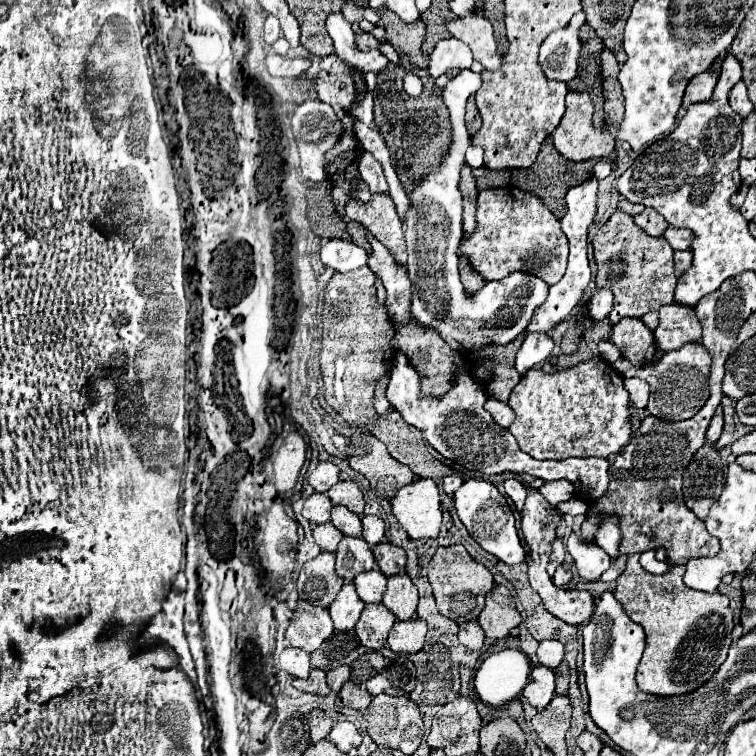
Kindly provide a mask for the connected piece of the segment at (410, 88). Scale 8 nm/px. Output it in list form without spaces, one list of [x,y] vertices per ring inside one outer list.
[[[407,73],[405,83],[403,83],[403,89],[405,89],[405,93],[407,93],[407,95],[417,97],[417,95],[421,95],[421,91],[423,91],[423,81],[421,81],[417,75]]]

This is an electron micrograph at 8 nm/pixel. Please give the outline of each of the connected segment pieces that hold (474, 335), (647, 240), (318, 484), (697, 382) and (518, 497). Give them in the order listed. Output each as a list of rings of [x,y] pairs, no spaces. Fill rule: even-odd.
[[[453,37],[437,43],[429,54],[429,58],[427,71],[433,79],[445,75],[451,69],[459,69],[461,73],[455,75],[453,79],[449,79],[449,83],[443,89],[443,101],[447,105],[449,121],[451,121],[451,145],[449,145],[447,153],[443,155],[441,163],[417,181],[417,185],[413,187],[413,191],[409,195],[409,209],[405,213],[405,243],[407,243],[407,255],[409,255],[407,257],[407,273],[411,279],[411,317],[409,319],[415,321],[423,329],[437,331],[441,335],[441,339],[445,343],[449,343],[453,349],[463,351],[463,353],[473,353],[487,345],[513,343],[517,339],[517,335],[525,331],[533,309],[545,301],[549,285],[537,277],[517,273],[517,275],[509,275],[509,277],[493,283],[493,297],[469,297],[465,293],[465,287],[459,279],[459,257],[457,257],[457,243],[463,237],[463,219],[461,219],[463,197],[459,191],[459,173],[461,173],[461,167],[465,165],[465,151],[469,147],[469,135],[467,135],[467,125],[465,125],[465,103],[481,87],[481,79],[477,73],[469,71],[471,63],[473,63],[473,53],[469,51],[469,47],[465,47],[465,43],[461,43]]]
[[[615,211],[611,219],[597,231],[591,241],[597,263],[597,285],[611,289],[615,295],[615,307],[609,315],[611,325],[623,317],[641,319],[649,311],[659,311],[663,305],[673,303],[673,291],[677,277],[673,271],[673,249],[661,237],[649,237],[639,227],[633,227],[633,219],[627,213]]]
[[[319,461],[307,481],[315,491],[325,493],[329,487],[333,487],[333,483],[339,481],[339,467],[331,461]]]
[[[687,343],[681,349],[669,351],[663,355],[661,363],[655,365],[655,369],[641,369],[641,367],[633,367],[627,359],[617,359],[613,363],[613,367],[617,369],[619,375],[623,377],[643,377],[649,385],[651,385],[651,397],[649,397],[649,405],[647,411],[659,419],[667,419],[667,421],[681,421],[681,419],[691,419],[709,399],[709,367],[711,367],[711,359],[709,359],[709,351],[705,351],[705,347],[701,343]]]
[[[507,479],[507,481],[505,481],[505,493],[513,499],[513,503],[515,503],[517,511],[521,513],[523,503],[525,503],[525,497],[527,497],[525,485],[523,485],[521,481],[517,481],[517,479]]]

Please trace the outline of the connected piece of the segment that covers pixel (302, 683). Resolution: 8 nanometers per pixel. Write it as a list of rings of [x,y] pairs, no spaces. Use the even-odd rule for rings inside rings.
[[[311,669],[311,675],[307,679],[293,679],[293,687],[299,691],[315,693],[315,695],[329,695],[329,687],[325,683],[325,671],[321,669]]]

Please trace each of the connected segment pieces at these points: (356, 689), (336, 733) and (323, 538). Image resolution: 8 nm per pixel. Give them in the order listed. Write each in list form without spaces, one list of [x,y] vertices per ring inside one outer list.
[[[353,681],[343,683],[343,687],[337,695],[337,705],[339,707],[351,707],[351,709],[359,709],[359,711],[363,711],[369,701],[371,701],[369,691],[363,685],[357,685]]]
[[[339,721],[333,725],[329,739],[343,751],[349,753],[353,747],[361,745],[361,735],[357,731],[357,727],[351,721]]]
[[[323,523],[323,525],[317,525],[317,527],[313,529],[313,539],[315,539],[315,543],[317,543],[323,551],[335,553],[339,541],[343,539],[343,533],[341,533],[333,523]]]

